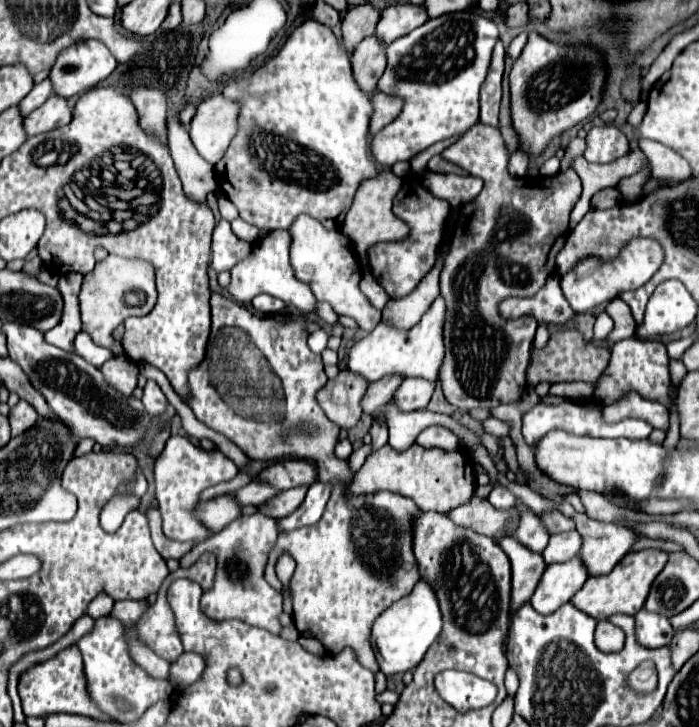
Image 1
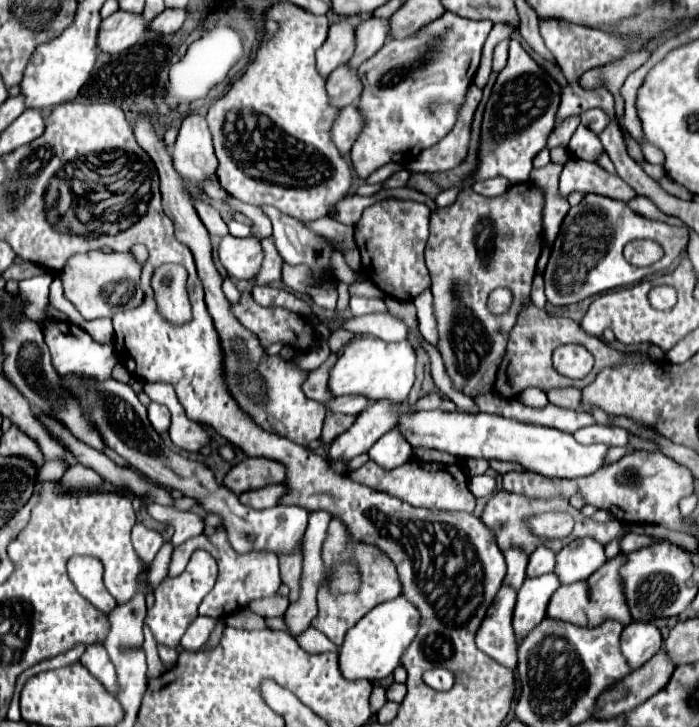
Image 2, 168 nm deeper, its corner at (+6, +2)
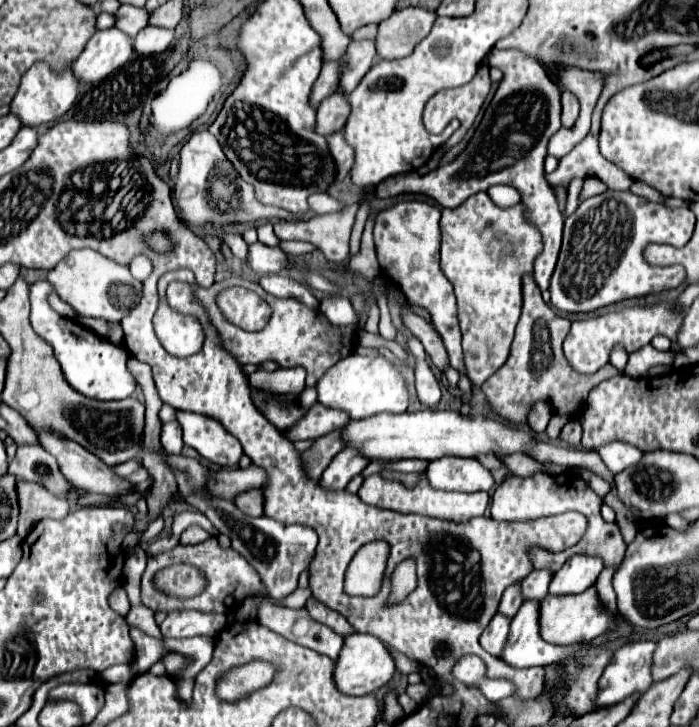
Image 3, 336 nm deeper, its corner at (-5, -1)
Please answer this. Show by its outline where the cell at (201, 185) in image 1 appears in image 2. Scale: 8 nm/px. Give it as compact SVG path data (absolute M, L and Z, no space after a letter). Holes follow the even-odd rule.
M194 199L194 209L196 209L196 213L198 213L198 217L202 219L202 223L206 225L206 229L212 233L212 235L226 235L228 233L228 227L226 227L226 223L222 221L222 217L218 215L218 211L214 209L214 207L210 207L208 203L204 203L204 201L198 201L198 199Z

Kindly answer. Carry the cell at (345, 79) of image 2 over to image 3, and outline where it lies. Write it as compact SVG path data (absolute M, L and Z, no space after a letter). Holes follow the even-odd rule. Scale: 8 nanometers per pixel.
M331 94L331 98L325 98L317 108L317 122L315 130L321 136L331 136L333 132L343 130L349 116L349 102L345 94Z

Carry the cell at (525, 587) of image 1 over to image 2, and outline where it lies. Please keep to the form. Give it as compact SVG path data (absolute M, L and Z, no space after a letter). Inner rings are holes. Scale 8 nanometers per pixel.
M502 585L492 607L488 609L484 625L480 625L480 631L476 633L476 645L492 659L496 659L502 667L508 667L512 671L516 669L516 637L512 627L516 595L516 589Z

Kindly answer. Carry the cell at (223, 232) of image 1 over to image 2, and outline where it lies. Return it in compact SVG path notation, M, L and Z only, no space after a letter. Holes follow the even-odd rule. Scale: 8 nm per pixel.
M224 235L218 247L218 259L230 277L242 281L250 279L252 275L256 275L262 263L260 241L254 237L238 239L232 235Z

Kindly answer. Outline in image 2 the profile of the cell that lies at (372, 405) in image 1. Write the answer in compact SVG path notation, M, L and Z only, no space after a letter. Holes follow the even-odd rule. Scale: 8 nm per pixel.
M344 395L344 397L336 397L334 401L330 401L326 407L334 413L346 413L346 415L358 415L366 409L368 399L364 399L362 395Z

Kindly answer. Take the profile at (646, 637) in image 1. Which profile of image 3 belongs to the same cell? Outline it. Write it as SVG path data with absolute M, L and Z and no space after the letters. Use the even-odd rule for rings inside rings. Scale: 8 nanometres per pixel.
M627 642L625 646L621 646L615 654L613 660L609 662L609 666L605 668L605 672L599 678L599 690L597 690L597 698L595 698L595 706L593 710L599 708L609 708L615 706L619 702L623 702L625 698L629 698L631 694L639 694L645 692L653 680L651 680L651 654L655 650L655 642Z

